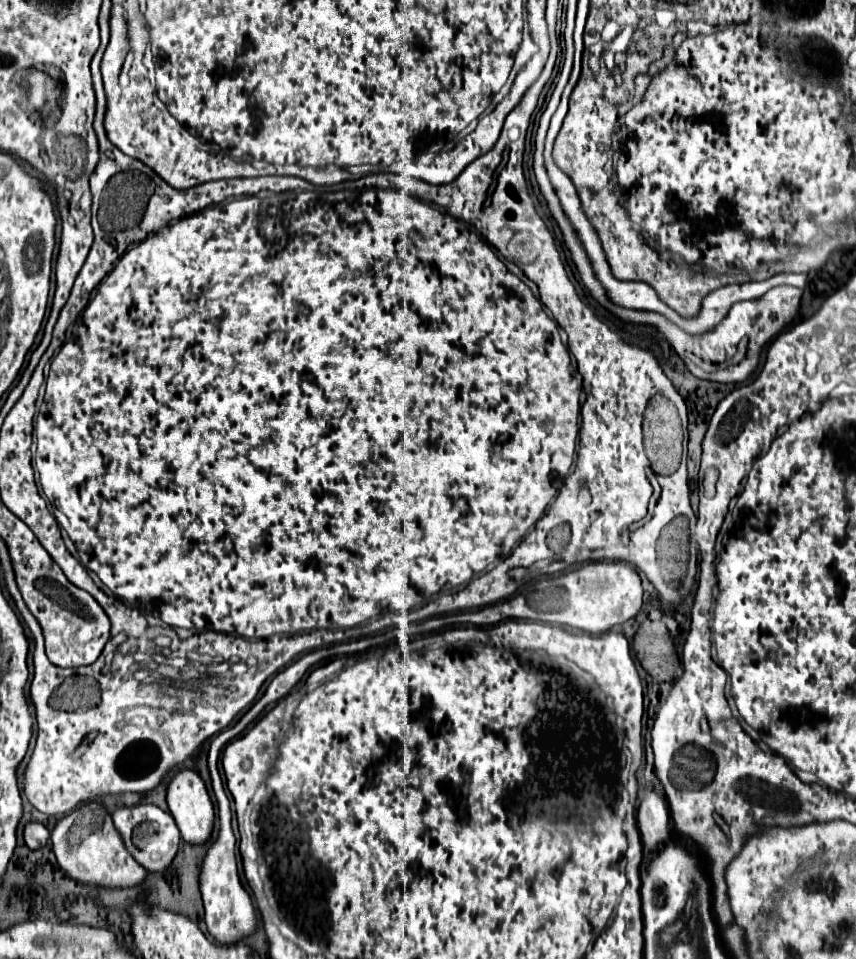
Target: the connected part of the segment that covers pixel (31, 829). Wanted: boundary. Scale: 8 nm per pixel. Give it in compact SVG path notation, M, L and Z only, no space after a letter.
M31 822L25 826L25 844L31 848L31 850L37 850L41 846L47 844L49 840L49 830L43 826L43 824L37 824L37 822Z

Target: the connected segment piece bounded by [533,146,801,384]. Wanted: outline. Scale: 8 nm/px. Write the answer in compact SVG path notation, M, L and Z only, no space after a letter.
M535 146L535 154L533 154L533 170L535 170L535 176L537 176L537 184L539 184L539 190L541 194L545 196L547 200L547 206L555 218L555 222L559 224L561 228L561 234L563 234L563 240L571 252L571 258L579 270L579 276L585 284L585 288L591 292L591 296L605 308L609 310L613 316L617 316L619 320L623 322L629 322L629 324L637 324L637 326L653 326L665 340L667 344L675 350L675 354L685 362L687 370L695 376L695 378L701 378L701 380L709 380L709 382L721 382L721 384L739 384L739 382L745 382L753 372L755 368L759 366L759 358L761 358L761 350L763 346L775 338L785 326L789 326L797 312L799 312L799 300L801 300L801 290L799 288L793 288L793 286L777 286L773 290L769 290L765 296L757 298L757 300L751 300L751 302L737 302L733 304L733 308L729 310L729 314L725 316L725 320L709 334L705 336L689 336L685 334L683 330L675 328L675 324L671 322L665 322L663 316L659 314L651 314L651 312L635 312L635 310L623 310L621 306L615 306L603 288L599 288L599 282L595 280L595 274L591 270L591 264L585 256L585 250L579 242L579 238L575 236L575 232L571 230L571 224L569 220L565 218L561 206L559 206L559 198L547 178L547 172L543 170L543 146Z

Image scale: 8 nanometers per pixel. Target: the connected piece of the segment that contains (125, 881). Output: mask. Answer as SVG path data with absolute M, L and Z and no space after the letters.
M87 802L57 822L51 832L53 852L61 870L77 884L103 886L103 888L133 888L145 882L147 870L127 854L111 816L99 802Z

